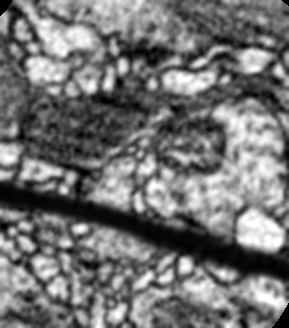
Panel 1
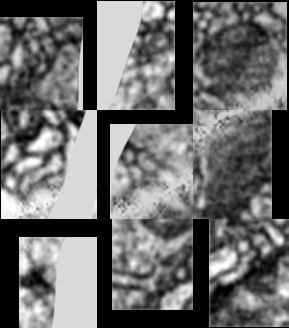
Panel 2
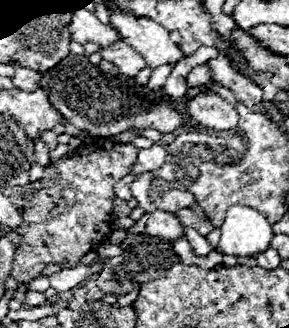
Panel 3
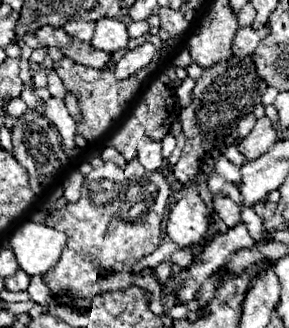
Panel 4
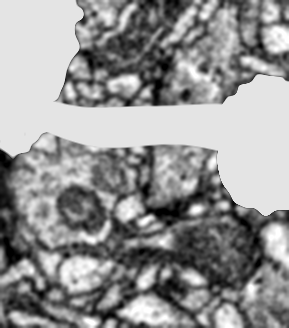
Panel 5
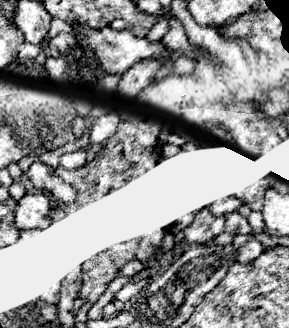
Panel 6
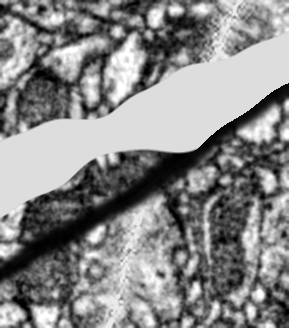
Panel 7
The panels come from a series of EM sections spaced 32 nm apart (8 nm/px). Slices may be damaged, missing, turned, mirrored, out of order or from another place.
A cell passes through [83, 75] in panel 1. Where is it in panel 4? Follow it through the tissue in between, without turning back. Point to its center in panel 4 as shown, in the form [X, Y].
[260, 141]

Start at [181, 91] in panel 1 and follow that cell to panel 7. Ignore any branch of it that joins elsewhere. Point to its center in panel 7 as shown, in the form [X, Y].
[119, 73]

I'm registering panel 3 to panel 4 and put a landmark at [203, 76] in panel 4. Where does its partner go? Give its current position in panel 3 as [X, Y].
[64, 117]

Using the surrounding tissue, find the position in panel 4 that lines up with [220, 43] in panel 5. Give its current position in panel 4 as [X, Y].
[93, 90]

